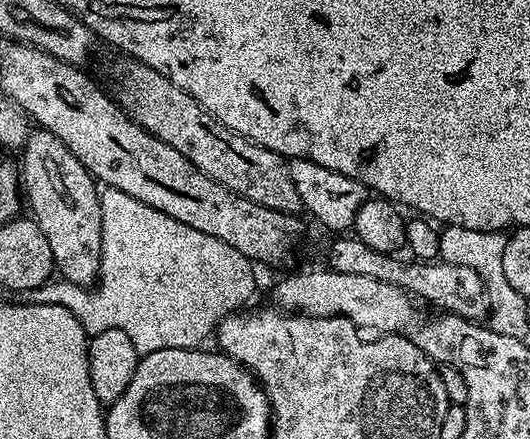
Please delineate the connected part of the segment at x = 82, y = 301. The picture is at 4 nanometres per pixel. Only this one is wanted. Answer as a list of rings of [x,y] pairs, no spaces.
[[[105,188],[100,210],[104,242],[96,284],[85,287],[53,279],[40,289],[27,290],[31,304],[66,307],[89,335],[111,329],[126,331],[137,354],[143,355],[163,349],[201,348],[225,317],[247,306],[255,295],[253,262],[230,243],[194,231],[121,189]]]

